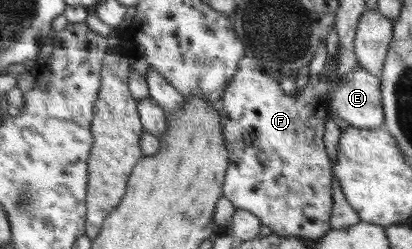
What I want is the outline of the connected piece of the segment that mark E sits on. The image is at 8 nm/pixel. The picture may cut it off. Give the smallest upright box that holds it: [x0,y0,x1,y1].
[329,63,384,129]

